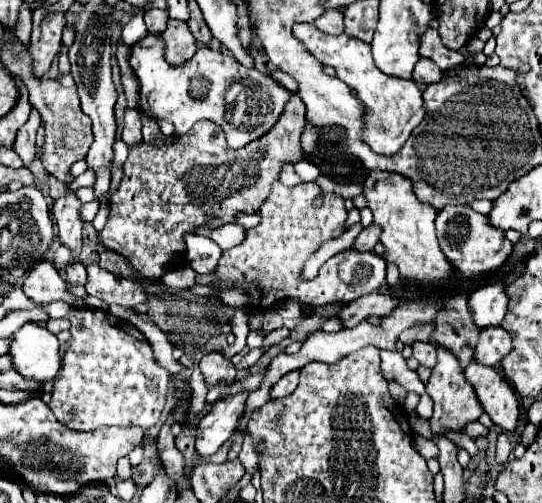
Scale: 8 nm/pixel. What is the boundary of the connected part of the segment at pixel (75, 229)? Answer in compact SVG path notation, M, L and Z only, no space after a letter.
M66 193L64 199L54 201L54 209L52 209L54 219L56 219L56 227L58 227L58 241L72 251L72 259L68 261L68 265L78 261L80 247L82 247L84 221L78 215L80 205L82 203L76 199L74 193Z

